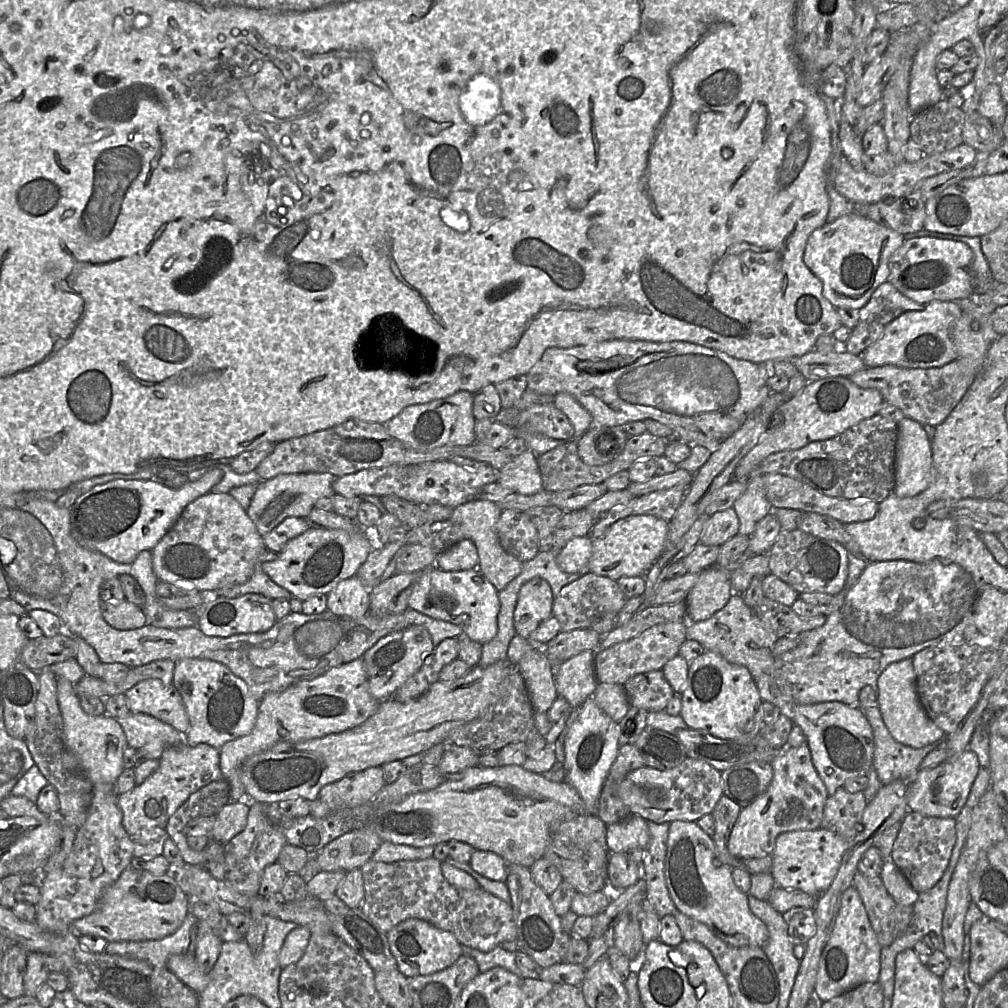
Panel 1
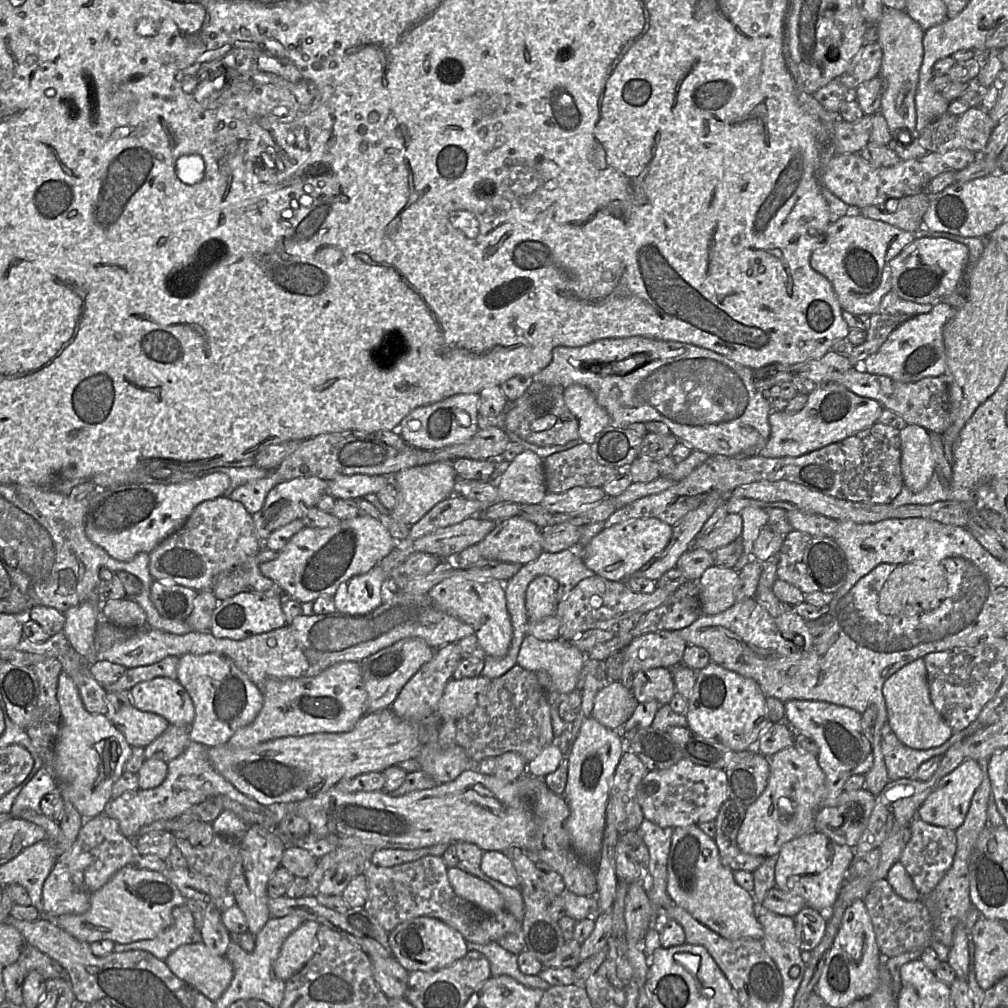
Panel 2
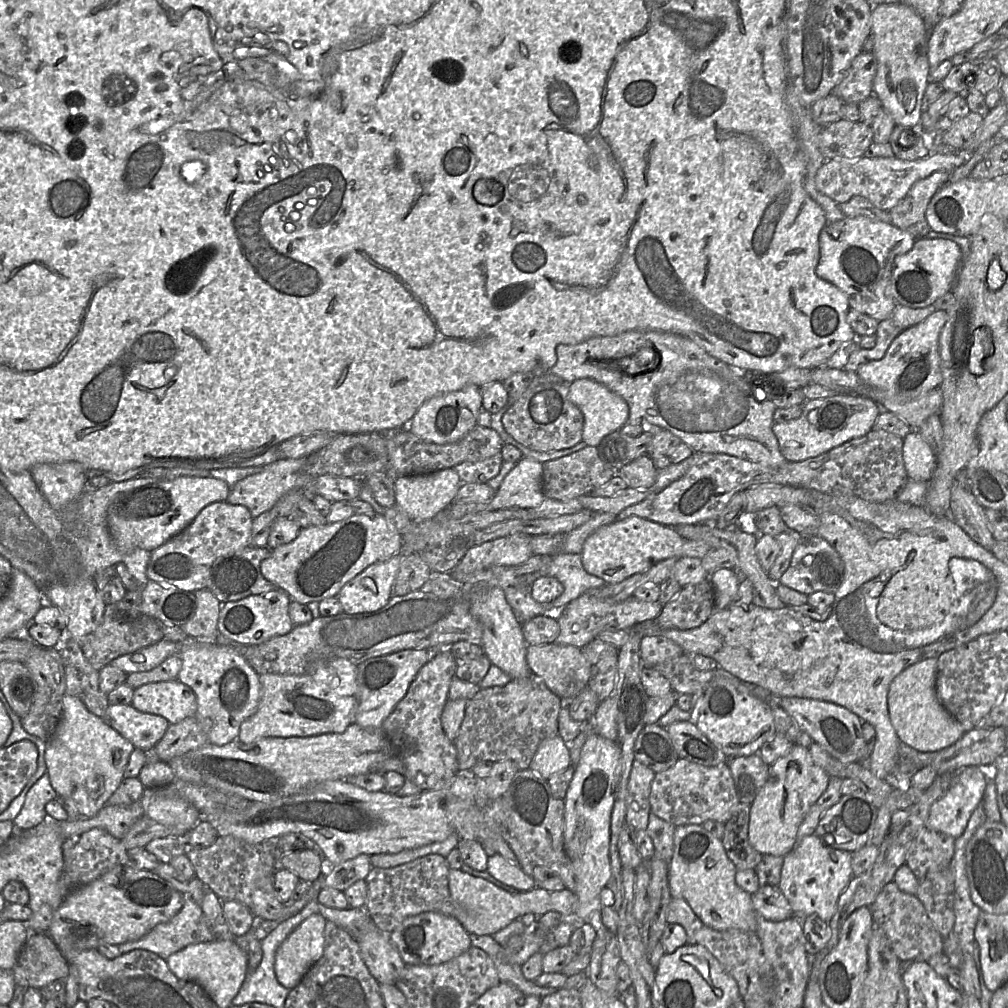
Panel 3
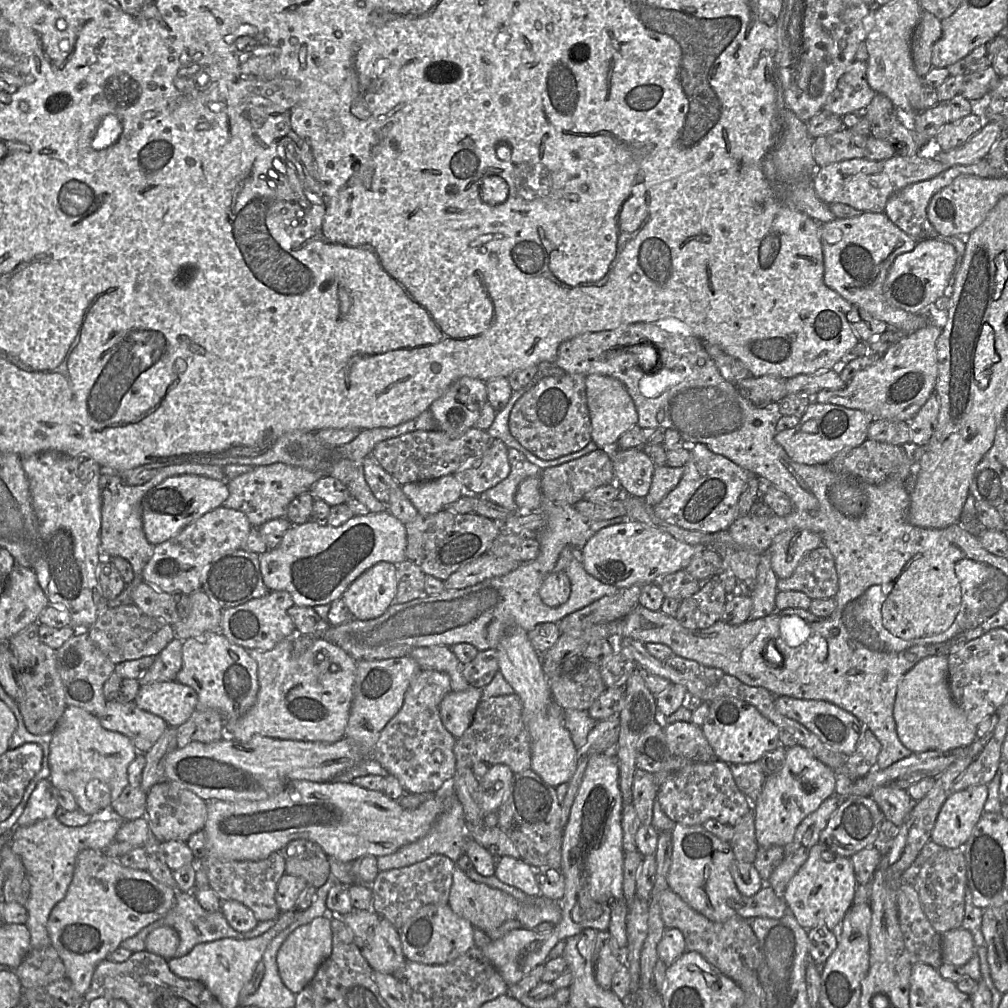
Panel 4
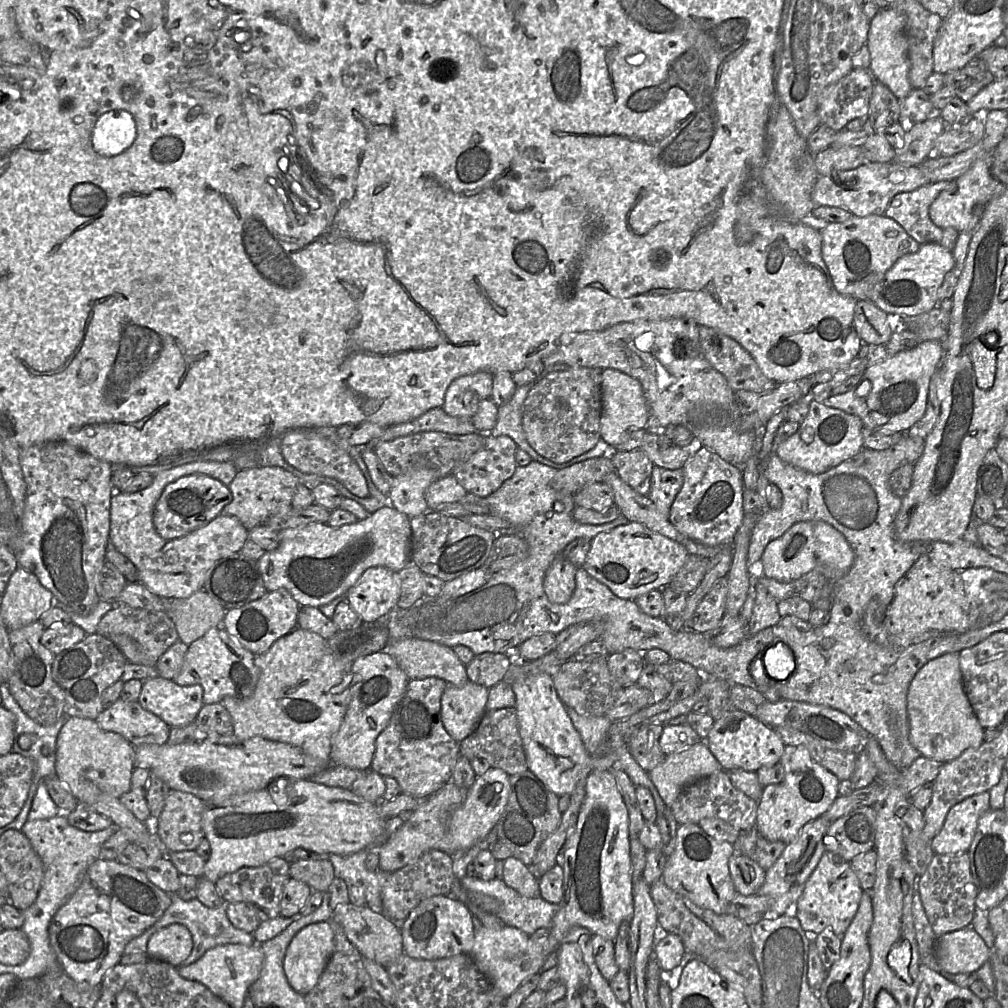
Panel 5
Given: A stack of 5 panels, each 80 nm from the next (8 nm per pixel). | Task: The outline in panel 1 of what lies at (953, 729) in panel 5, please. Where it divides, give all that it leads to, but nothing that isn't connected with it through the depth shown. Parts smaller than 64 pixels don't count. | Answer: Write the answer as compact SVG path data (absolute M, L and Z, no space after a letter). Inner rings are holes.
M910 658L893 662L880 674L876 685L878 708L890 734L899 743L922 748L935 742L941 742L946 734L925 712L917 691L916 675Z

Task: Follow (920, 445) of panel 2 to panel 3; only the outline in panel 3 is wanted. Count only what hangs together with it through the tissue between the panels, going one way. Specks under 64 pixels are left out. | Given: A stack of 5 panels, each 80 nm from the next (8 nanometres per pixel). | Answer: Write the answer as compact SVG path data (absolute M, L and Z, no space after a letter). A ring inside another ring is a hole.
M917 430L903 438L903 460L908 478L929 482L936 468L936 455Z

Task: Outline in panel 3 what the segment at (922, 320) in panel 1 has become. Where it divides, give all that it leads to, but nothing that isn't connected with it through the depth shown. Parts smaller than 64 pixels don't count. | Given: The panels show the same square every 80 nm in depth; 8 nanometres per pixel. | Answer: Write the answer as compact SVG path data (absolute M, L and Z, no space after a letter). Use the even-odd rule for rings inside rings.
M935 310L922 322L902 331L879 360L863 363L856 370L862 384L888 399L913 400L942 382L939 336L948 318L947 311Z

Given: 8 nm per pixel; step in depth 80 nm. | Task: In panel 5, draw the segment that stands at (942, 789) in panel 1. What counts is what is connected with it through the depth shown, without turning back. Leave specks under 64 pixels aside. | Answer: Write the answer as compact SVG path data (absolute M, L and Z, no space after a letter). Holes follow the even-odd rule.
M986 791L954 805L942 829L931 841L934 852L946 855L967 853L975 837L978 821L990 809L989 804L990 793Z

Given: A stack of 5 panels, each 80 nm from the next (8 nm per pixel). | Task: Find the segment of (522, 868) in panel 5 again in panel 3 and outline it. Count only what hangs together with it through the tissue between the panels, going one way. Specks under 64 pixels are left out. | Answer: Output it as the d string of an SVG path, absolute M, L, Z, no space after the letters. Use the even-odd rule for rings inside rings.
M497 853L488 857L486 871L498 881L518 892L527 892L536 887L533 877L525 874L519 867Z

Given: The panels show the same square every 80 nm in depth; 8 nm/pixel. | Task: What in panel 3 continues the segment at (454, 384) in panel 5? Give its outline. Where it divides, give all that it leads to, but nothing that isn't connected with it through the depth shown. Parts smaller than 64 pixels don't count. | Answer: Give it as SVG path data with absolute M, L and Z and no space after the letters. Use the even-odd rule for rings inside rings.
M469 384L461 390L444 393L424 402L404 428L426 442L441 445L455 443L477 425L481 409L480 388Z

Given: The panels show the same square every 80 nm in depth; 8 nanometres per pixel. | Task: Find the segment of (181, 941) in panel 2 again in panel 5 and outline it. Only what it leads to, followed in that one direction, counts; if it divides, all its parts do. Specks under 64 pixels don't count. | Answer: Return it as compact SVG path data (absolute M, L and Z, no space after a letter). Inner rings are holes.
M172 893L171 904L164 912L162 917L149 927L142 934L132 939L126 944L124 948L124 954L131 953L146 953L147 944L153 934L160 931L164 927L171 924L181 924L188 928L193 939L193 949L188 958L182 963L182 966L190 965L200 959L208 950L226 944L243 944L251 946L254 944L254 939L251 933L244 932L237 929L228 919L226 915L225 905L222 903L217 908L208 908L204 906L198 899L192 899L190 901L182 900L177 894Z

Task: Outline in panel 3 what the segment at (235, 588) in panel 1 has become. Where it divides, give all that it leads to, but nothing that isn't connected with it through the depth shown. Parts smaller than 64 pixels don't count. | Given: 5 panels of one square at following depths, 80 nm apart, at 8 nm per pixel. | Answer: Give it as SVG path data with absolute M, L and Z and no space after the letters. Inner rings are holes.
M248 546L233 555L217 558L210 569L205 589L210 590L222 604L272 592L276 589L275 585L265 579L260 571L260 563L270 557L271 551L267 546Z

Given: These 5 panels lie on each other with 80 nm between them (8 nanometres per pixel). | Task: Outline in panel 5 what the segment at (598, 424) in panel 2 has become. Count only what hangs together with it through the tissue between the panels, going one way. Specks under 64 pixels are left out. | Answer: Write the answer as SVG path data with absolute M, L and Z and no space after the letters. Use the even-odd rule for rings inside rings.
M603 369L601 374L602 411L600 434L611 448L616 447L634 429L646 429L649 409L641 383L615 369Z

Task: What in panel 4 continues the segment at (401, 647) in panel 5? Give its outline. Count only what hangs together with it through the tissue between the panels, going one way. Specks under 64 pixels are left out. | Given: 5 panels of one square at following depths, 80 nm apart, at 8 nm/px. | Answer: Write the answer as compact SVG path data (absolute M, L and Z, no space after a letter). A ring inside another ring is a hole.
M418 647L414 648L408 655L419 664L422 670L436 670L447 673L451 680L452 691L460 692L469 687L462 674L464 664L458 660L451 647Z

